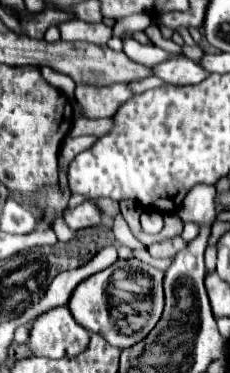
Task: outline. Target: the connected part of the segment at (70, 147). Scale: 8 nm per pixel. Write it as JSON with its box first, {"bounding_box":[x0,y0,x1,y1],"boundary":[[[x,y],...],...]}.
{"bounding_box":[59,136,97,170],"boundary":[[[97,136],[67,137],[60,151],[59,166],[61,166],[63,170],[67,170],[67,166],[71,164],[71,160],[73,160],[79,152],[91,148],[95,140],[97,140]]]}

